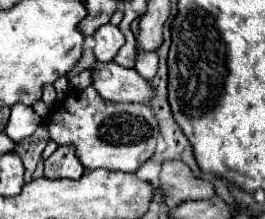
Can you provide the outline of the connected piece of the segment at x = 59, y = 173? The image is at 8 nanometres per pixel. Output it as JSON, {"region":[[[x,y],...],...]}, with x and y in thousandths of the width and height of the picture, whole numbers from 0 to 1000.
{"region":[[[272,662],[219,671],[189,726],[166,735],[166,808],[181,817],[294,817],[317,790],[317,753],[279,699]]]}

